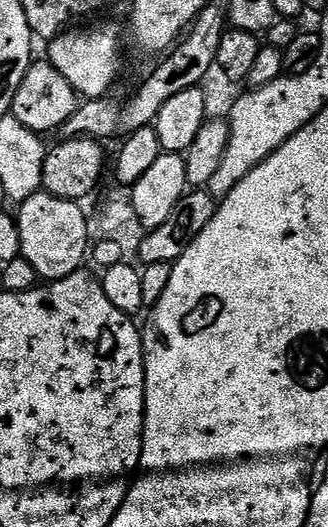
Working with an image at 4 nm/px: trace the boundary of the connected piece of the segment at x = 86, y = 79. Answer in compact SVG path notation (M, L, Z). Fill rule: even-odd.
M90 26L87 30L74 31L67 29L49 43L50 54L48 61L53 64L58 72L64 75L64 80L72 84L74 91L83 99L100 98L111 93L114 81L122 70L122 42L118 39L118 30L114 26Z

